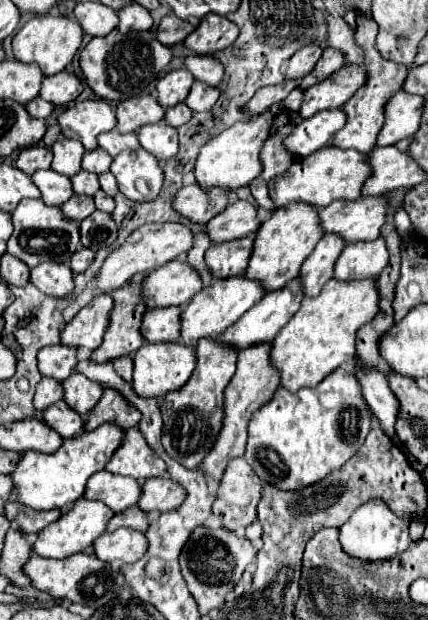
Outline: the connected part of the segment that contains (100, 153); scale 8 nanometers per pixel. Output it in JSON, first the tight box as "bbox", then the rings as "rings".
{"bbox":[82,149,112,175],"rings":[[[94,149],[94,151],[86,151],[84,159],[82,159],[82,169],[92,171],[96,175],[102,175],[110,169],[112,157],[104,151],[104,149]]]}

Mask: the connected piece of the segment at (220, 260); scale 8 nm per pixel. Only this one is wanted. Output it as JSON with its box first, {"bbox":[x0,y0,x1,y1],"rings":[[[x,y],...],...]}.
{"bbox":[206,237,254,277],"rings":[[[242,237],[240,241],[226,241],[224,245],[212,245],[206,253],[206,263],[214,277],[232,277],[246,271],[250,255],[254,251],[254,237]]]}

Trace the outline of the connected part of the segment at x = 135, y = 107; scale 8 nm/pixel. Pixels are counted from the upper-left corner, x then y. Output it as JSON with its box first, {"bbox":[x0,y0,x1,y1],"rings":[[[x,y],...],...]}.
{"bbox":[116,95,164,133],"rings":[[[138,95],[126,101],[120,101],[116,107],[116,117],[118,117],[116,129],[120,133],[132,133],[132,131],[138,131],[142,125],[160,123],[164,119],[164,109],[156,101],[156,97]]]}

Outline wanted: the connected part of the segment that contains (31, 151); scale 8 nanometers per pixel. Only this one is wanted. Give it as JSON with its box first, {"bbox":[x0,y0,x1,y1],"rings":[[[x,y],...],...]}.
{"bbox":[16,147,52,175],"rings":[[[44,147],[22,149],[16,159],[16,167],[26,175],[34,175],[38,169],[50,169],[50,165],[52,165],[52,151]]]}

